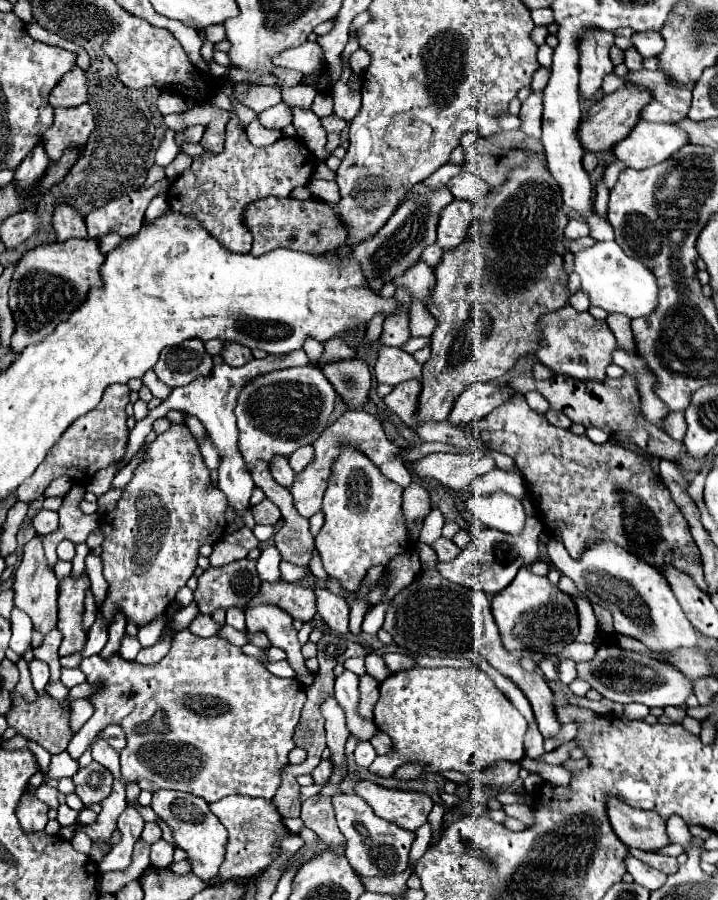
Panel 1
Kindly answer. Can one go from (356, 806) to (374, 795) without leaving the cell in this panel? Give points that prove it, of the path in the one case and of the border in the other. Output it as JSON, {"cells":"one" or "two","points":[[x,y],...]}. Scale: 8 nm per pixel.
{"cells":"two","points":[[355,794],[362,797],[381,819],[391,821],[391,823],[403,829],[415,832]]}

